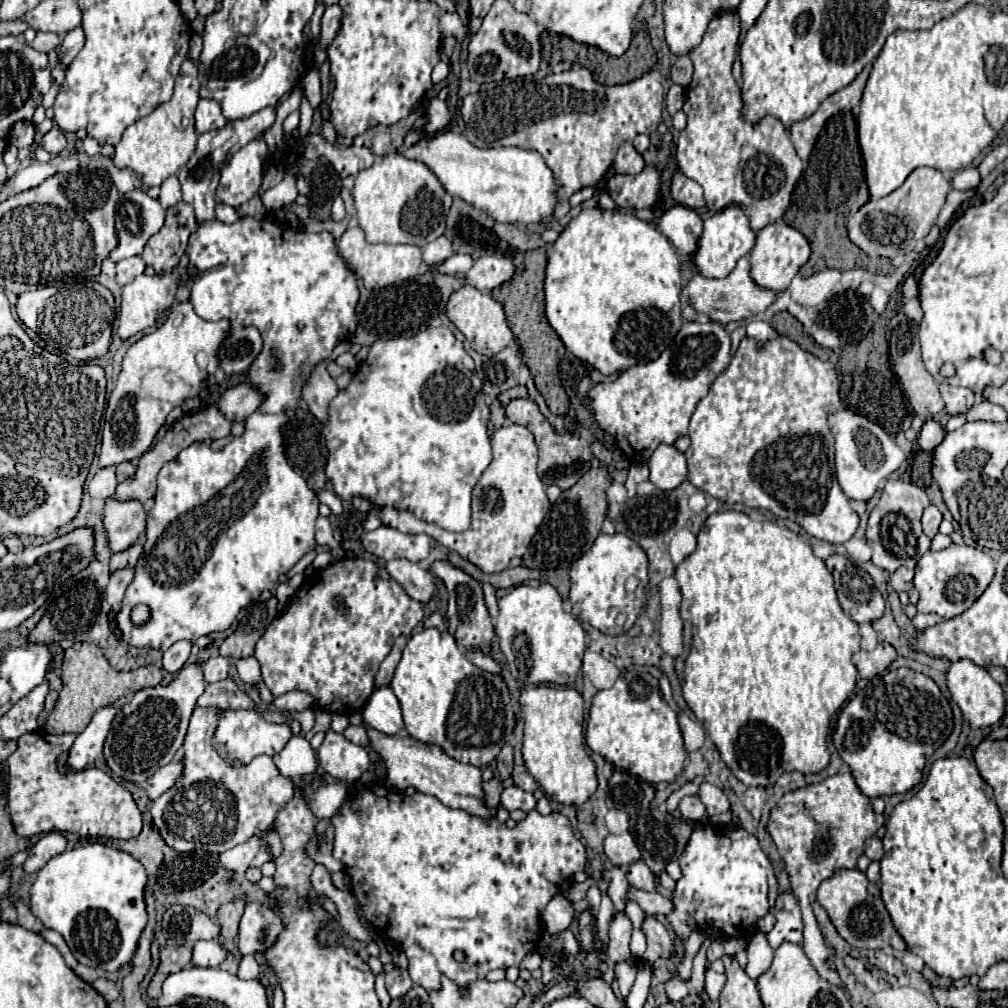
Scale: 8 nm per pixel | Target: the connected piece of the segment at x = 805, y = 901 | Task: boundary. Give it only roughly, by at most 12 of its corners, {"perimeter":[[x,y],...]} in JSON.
{"perimeter":[[849,771],[783,795],[769,833],[819,977],[845,983],[811,911],[885,817]]}

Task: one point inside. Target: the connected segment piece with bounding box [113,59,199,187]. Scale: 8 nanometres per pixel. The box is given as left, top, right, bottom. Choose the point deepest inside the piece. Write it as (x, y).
(155, 148)

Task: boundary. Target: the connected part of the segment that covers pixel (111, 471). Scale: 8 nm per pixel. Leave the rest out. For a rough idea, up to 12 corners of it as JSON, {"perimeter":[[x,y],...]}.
{"perimeter":[[115,467],[95,473],[89,495],[107,499],[115,493]]}

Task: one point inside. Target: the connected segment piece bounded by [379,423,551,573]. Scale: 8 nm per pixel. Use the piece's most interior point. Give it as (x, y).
(509, 501)

